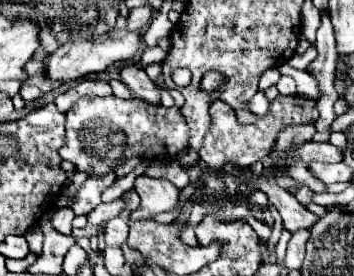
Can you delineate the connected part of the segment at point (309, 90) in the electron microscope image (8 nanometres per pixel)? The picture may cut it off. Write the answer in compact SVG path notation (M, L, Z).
M284 64L282 68L280 68L280 72L282 74L286 74L286 76L292 76L294 80L296 80L296 94L298 96L304 96L304 98L312 98L312 100L318 100L320 98L320 88L318 88L318 80L316 78L312 78L308 72L304 72L304 70L294 70L294 68L290 68L288 64Z

